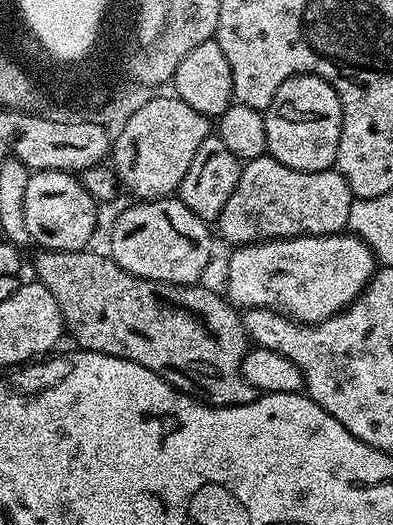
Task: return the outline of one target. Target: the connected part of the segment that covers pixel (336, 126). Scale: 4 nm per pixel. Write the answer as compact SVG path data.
M298 74L273 96L273 104L262 111L265 120L267 154L294 170L321 172L335 166L343 127L343 109L335 89L316 74Z

